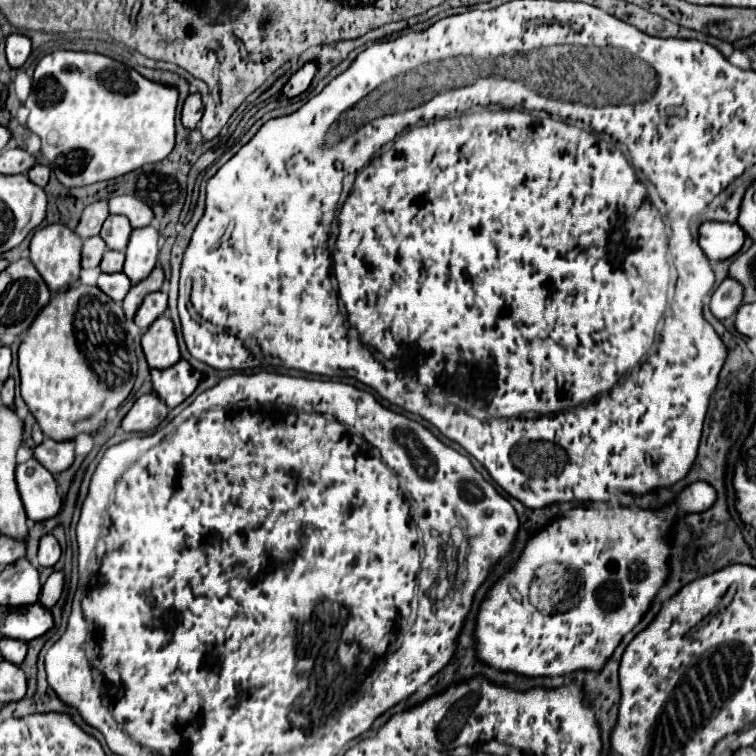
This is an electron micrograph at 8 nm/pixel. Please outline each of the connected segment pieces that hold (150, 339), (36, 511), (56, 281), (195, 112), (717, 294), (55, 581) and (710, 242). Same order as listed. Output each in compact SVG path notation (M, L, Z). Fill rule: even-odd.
M161 316L155 320L155 324L151 324L151 328L141 338L141 346L149 368L165 370L181 360L173 322L167 316Z
M35 458L23 464L17 464L15 478L17 478L19 496L29 520L33 522L47 520L59 512L61 496L57 494L55 478Z
M47 224L45 228L39 228L31 238L31 262L39 270L51 292L67 288L69 284L79 280L81 238L65 224Z
M191 94L185 104L183 104L183 112L181 112L181 120L183 120L183 126L193 130L197 128L199 120L201 120L201 114L203 114L203 102L201 102L201 96L199 94Z
M725 278L719 284L719 288L713 292L709 308L715 318L725 320L725 318L733 316L737 312L737 308L741 308L741 304L743 304L743 286L739 284L739 280Z
M53 572L47 582L41 588L41 596L39 596L39 604L43 604L43 608L51 608L55 606L55 602L59 600L63 590L63 574L61 572Z
M705 222L699 228L699 244L709 260L727 260L735 256L745 242L745 232L739 224Z

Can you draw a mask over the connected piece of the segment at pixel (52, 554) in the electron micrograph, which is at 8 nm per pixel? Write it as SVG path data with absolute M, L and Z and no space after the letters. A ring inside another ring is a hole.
M45 534L39 540L39 566L53 566L61 556L59 542L53 534Z

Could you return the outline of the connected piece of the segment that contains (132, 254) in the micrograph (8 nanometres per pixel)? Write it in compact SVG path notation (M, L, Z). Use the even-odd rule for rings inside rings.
M153 226L137 228L131 232L127 260L123 268L131 284L137 284L151 274L151 270L157 264L157 254L159 254L159 232Z

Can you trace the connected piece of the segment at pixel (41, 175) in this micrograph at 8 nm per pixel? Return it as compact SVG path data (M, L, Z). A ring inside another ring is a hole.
M35 164L31 170L29 170L29 180L39 184L39 186L45 186L49 182L49 176L51 176L51 168L49 166L43 166L43 164Z

